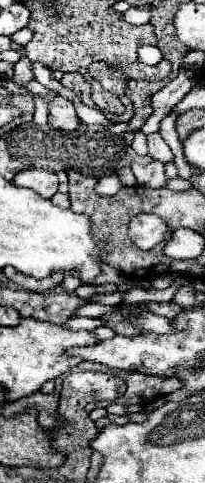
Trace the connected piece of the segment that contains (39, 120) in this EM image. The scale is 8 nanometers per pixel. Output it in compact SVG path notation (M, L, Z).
M33 95L36 102L36 112L34 112L34 122L38 126L46 126L48 124L48 104L39 96Z

